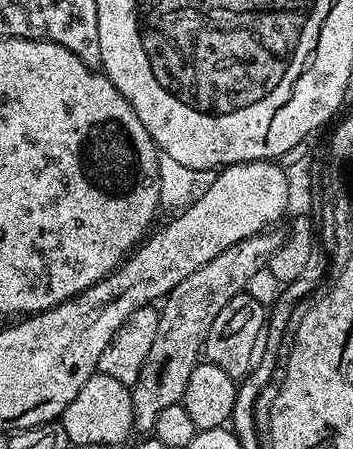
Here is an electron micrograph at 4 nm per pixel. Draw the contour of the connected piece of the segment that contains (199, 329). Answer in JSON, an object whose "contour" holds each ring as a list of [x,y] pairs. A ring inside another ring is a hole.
{"contour":[[[248,238],[230,248],[226,252],[218,252],[214,260],[202,264],[182,284],[178,284],[163,299],[159,307],[157,335],[154,344],[144,362],[138,366],[140,375],[136,378],[136,387],[131,387],[133,402],[133,420],[135,429],[151,432],[165,408],[183,403],[186,392],[186,380],[190,380],[190,372],[201,361],[204,341],[210,332],[210,324],[214,324],[214,316],[234,300],[236,294],[243,294],[248,289],[248,281],[254,272],[265,269],[270,252],[256,252],[256,244],[248,244]]]}

